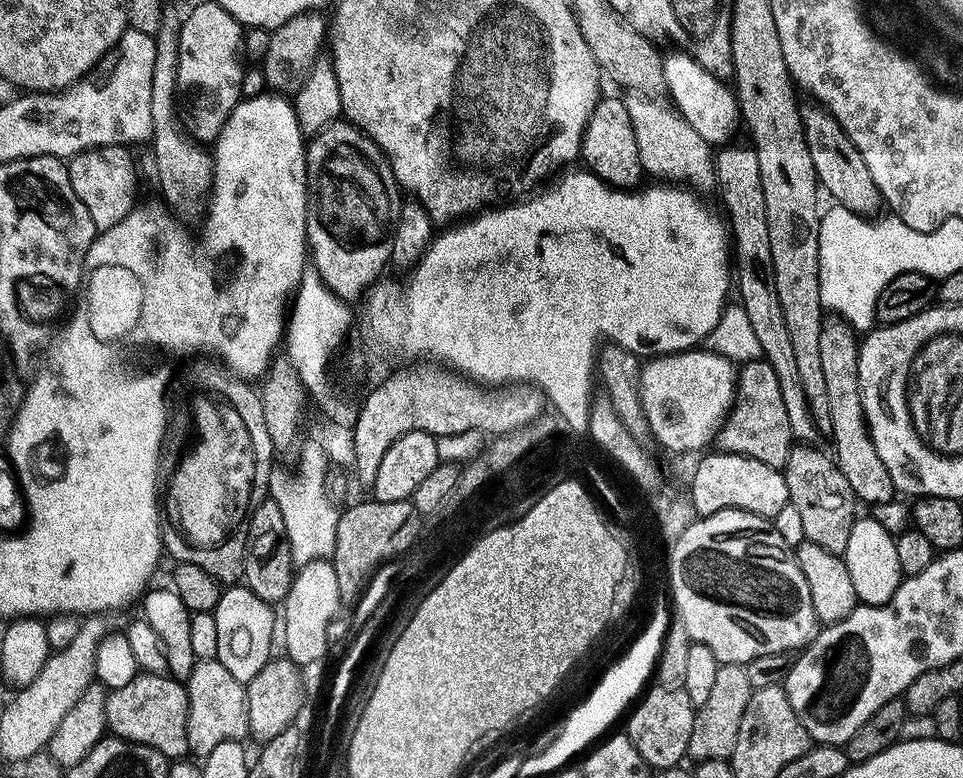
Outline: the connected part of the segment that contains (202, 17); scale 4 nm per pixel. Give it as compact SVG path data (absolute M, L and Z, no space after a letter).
M219 2L200 4L183 17L178 42L176 94L182 127L197 142L215 142L230 114L242 99L239 84L244 80L240 65L240 43L245 29Z

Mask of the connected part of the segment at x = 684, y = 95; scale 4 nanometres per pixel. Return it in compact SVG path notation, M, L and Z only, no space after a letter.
M676 54L680 56L663 57L664 61L664 83L668 94L672 94L671 101L675 109L684 117L702 138L706 138L713 145L720 146L731 141L736 132L736 120L741 119L736 93L731 87L728 88L723 79L715 72L709 72L697 60L693 60L687 54Z

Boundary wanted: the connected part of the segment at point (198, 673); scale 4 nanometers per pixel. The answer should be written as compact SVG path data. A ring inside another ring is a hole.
M196 660L186 687L188 750L193 757L208 756L214 746L223 740L239 741L242 734L248 732L248 698L245 685L236 681L220 660Z

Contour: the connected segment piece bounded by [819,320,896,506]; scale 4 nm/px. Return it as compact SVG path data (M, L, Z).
M825 321L822 334L819 336L819 348L822 354L823 370L826 373L826 384L831 395L831 410L833 420L833 437L840 439L836 442L836 461L840 468L849 478L850 486L854 490L859 501L866 501L867 505L890 503L895 499L896 491L893 486L893 479L890 478L889 471L886 470L885 463L878 457L877 450L874 449L872 436L869 434L868 426L864 421L864 407L861 400L860 379L857 372L857 360L859 357L858 340L844 321Z

